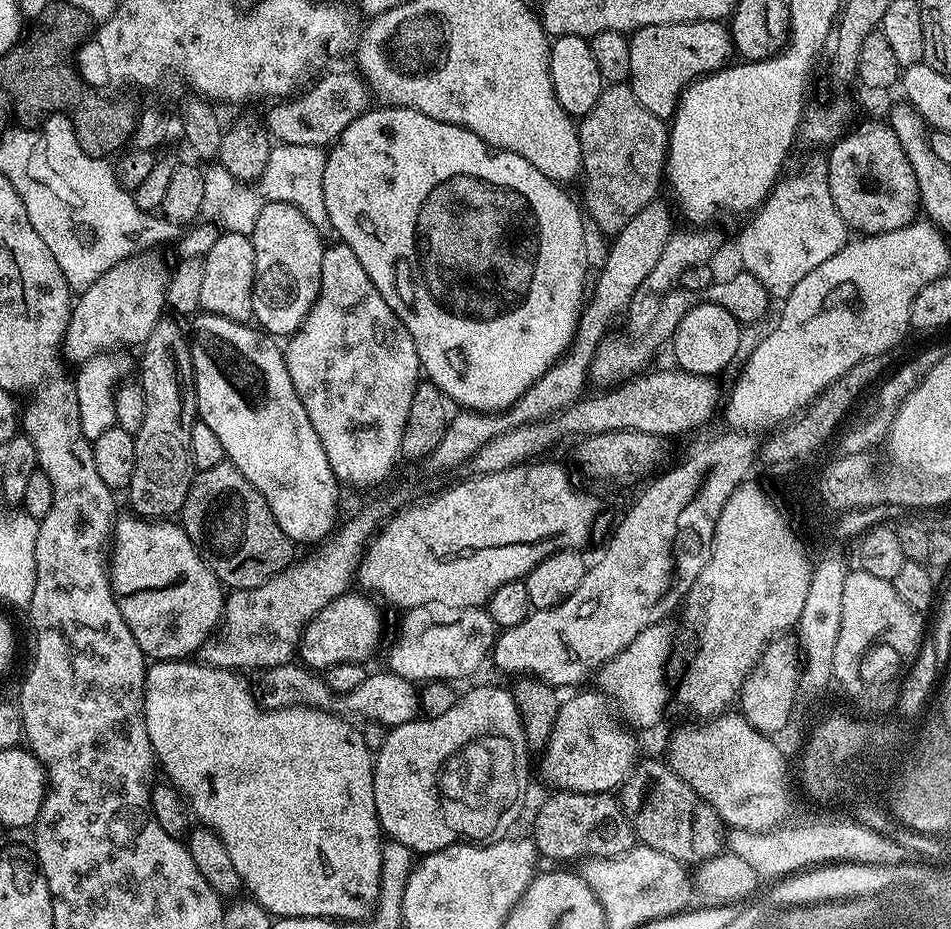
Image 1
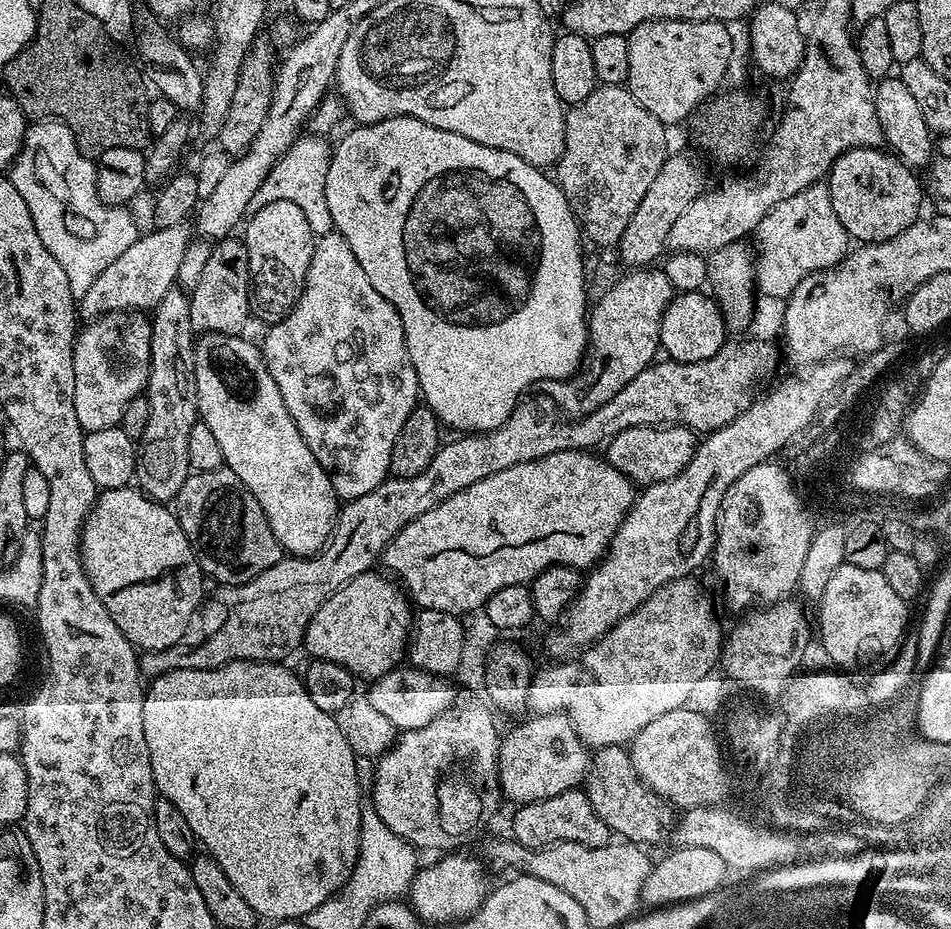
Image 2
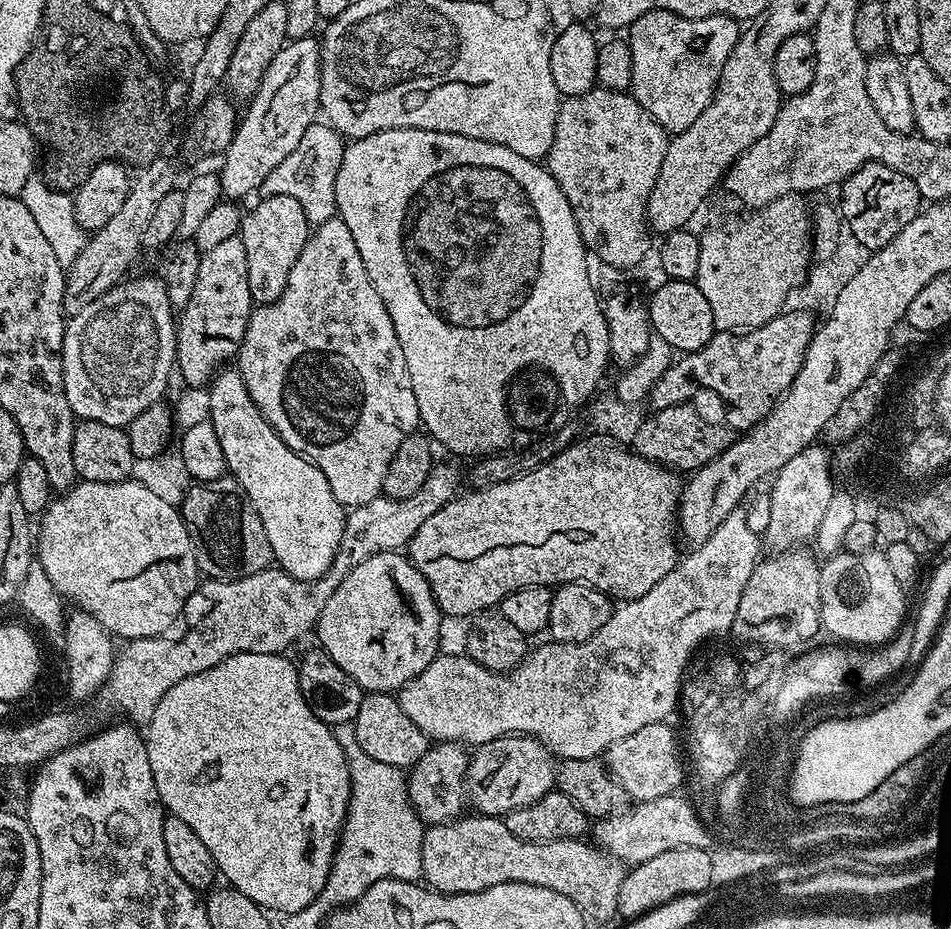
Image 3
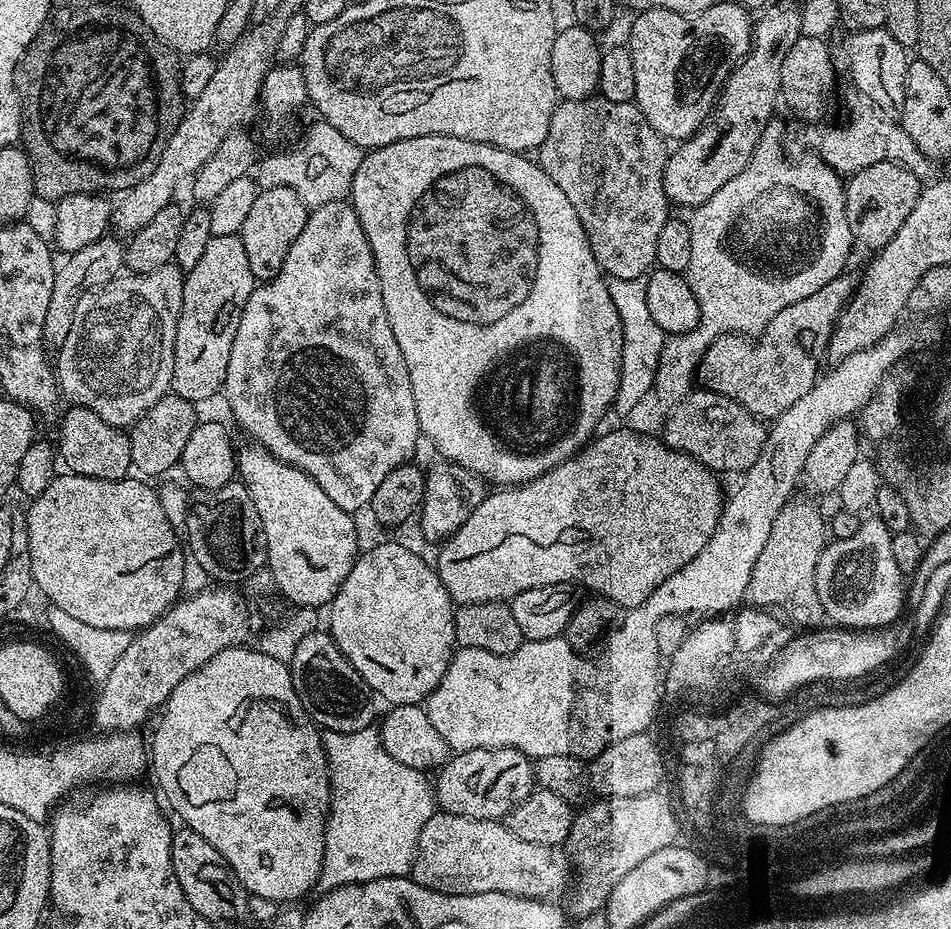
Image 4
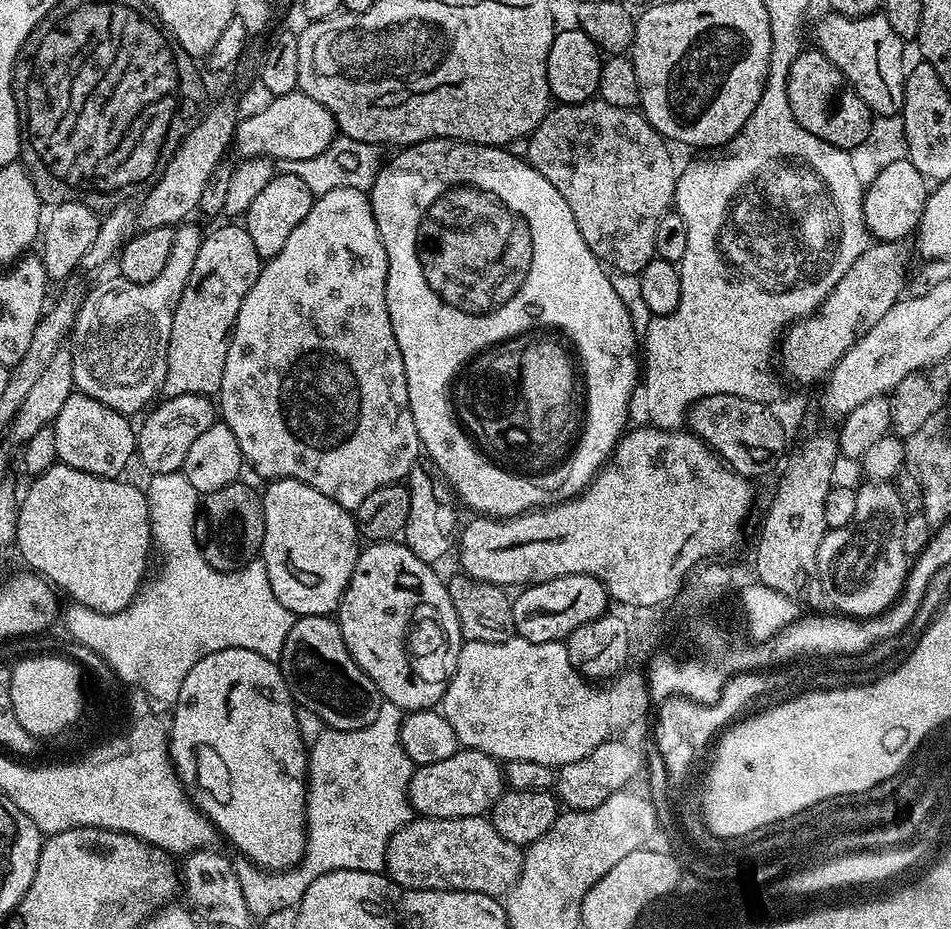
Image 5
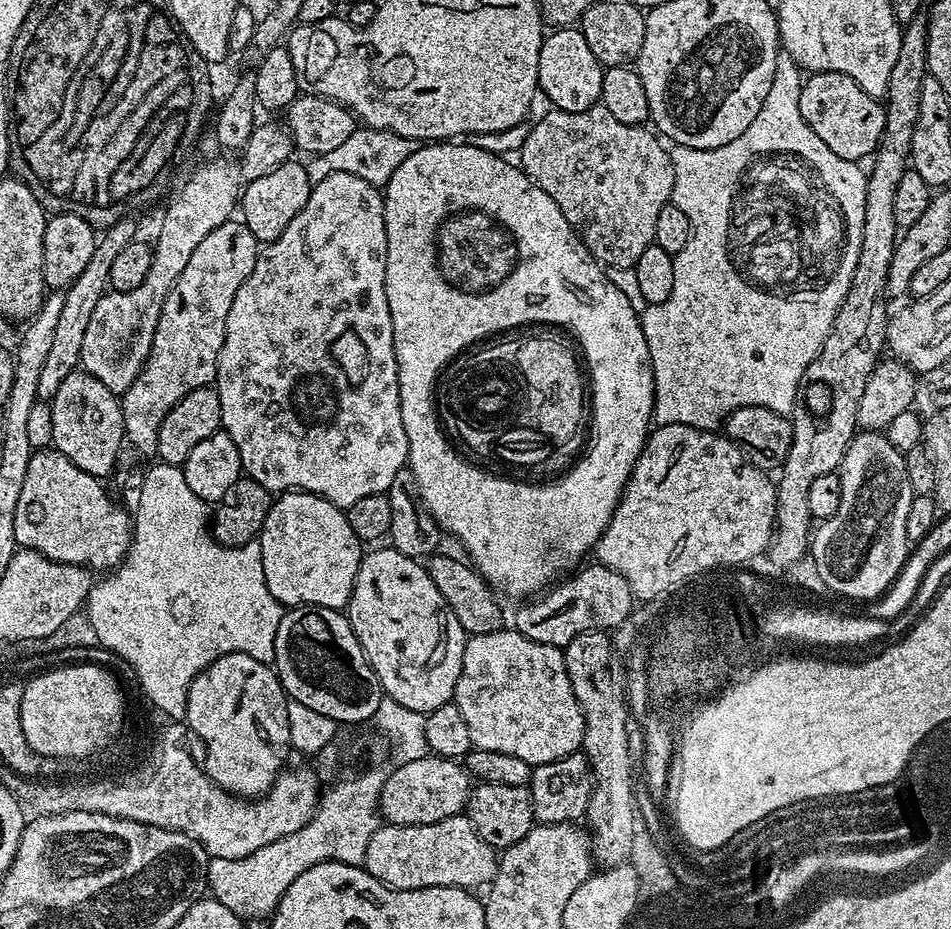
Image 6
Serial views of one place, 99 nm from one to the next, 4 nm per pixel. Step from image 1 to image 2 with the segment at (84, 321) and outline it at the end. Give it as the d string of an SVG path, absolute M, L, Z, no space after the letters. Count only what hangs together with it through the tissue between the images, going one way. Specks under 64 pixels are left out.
M183 223L151 231L145 231L136 239L134 246L122 250L122 254L118 254L118 258L114 258L114 262L110 262L110 266L106 266L98 278L94 278L94 286L79 297L78 312L85 321L104 316L107 312L153 310L176 284L182 254L186 254L186 246L194 239L193 229Z

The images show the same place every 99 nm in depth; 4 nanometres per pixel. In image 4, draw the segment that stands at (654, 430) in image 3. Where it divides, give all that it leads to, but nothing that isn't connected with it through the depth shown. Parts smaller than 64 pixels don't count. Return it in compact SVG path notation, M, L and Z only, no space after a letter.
M687 392L674 407L667 409L665 416L668 417L664 420L664 443L674 450L690 454L717 474L747 472L754 462L758 462L758 454L762 454L762 446L768 437L765 421L752 416L741 404L717 392Z

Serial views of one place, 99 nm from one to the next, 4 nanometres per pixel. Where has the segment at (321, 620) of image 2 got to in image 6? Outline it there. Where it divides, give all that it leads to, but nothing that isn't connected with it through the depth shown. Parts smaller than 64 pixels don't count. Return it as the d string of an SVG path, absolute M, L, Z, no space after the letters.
M384 546L363 553L346 615L374 674L378 674L385 696L394 698L394 702L410 710L427 714L438 710L438 706L453 703L458 678L462 674L466 634L458 618L454 618L454 610L450 610L446 598L438 594L438 586L434 586L427 567L396 548L380 547Z

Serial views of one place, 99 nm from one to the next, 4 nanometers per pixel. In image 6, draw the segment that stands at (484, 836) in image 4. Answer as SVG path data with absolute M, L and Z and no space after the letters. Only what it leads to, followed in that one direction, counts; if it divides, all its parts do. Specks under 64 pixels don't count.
M461 814L433 824L381 827L376 836L370 838L370 846L366 846L362 866L371 876L378 878L378 882L391 889L418 890L446 886L480 890L476 888L483 884L484 887L491 885L496 877L498 852L478 838L478 830L468 823L467 815Z

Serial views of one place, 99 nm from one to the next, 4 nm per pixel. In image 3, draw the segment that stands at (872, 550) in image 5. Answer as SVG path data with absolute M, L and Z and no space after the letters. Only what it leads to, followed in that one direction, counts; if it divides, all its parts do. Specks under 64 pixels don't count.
M841 550L823 561L820 570L820 623L825 633L829 632L840 639L837 641L852 646L879 646L888 643L905 623L904 596L906 589L898 586L883 551L850 554Z

